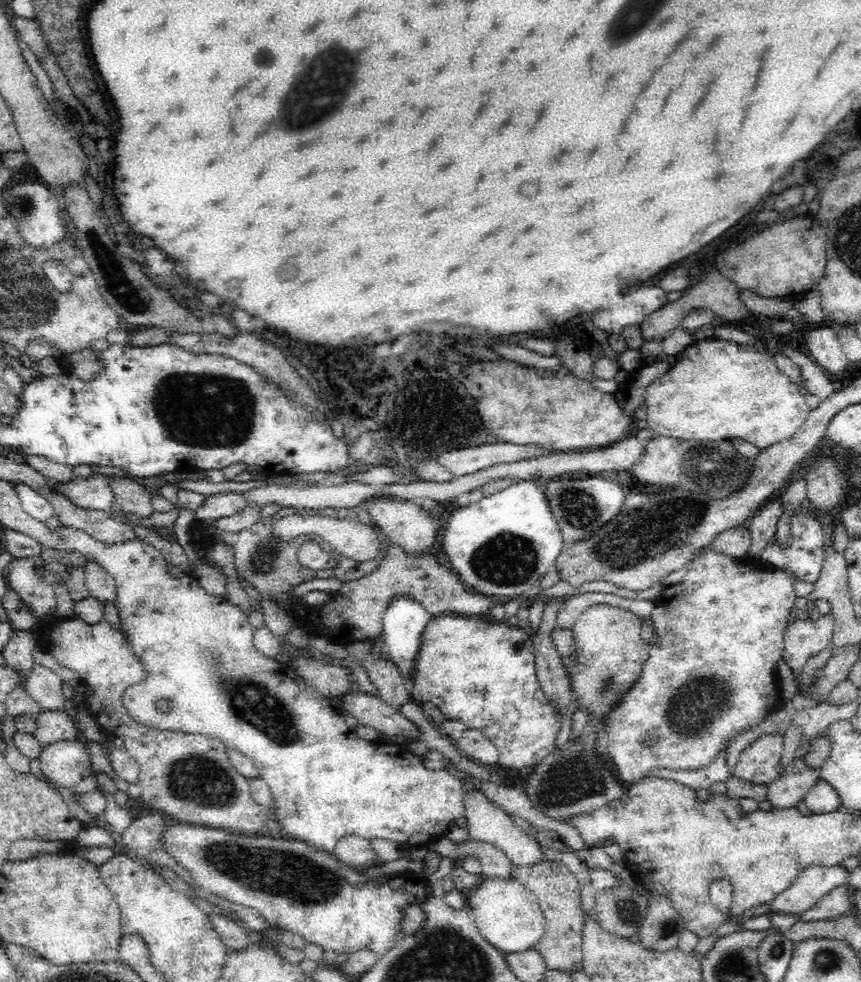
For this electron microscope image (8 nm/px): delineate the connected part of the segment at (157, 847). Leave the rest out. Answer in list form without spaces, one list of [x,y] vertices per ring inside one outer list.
[[[150,814],[150,816],[144,816],[144,818],[138,818],[138,820],[134,820],[122,834],[120,834],[120,844],[126,844],[130,850],[134,850],[136,852],[136,856],[138,858],[148,858],[148,860],[152,860],[152,862],[158,862],[158,864],[162,864],[162,868],[164,866],[168,866],[172,872],[176,872],[182,880],[186,880],[192,888],[194,888],[194,892],[196,892],[196,896],[200,896],[200,898],[204,898],[206,902],[210,902],[212,906],[222,906],[224,910],[232,910],[232,912],[236,912],[246,924],[248,924],[248,928],[250,930],[254,930],[254,932],[258,932],[258,934],[262,934],[264,930],[268,930],[270,928],[270,924],[268,924],[268,920],[264,920],[254,908],[248,908],[248,906],[242,906],[242,904],[234,904],[234,902],[228,902],[226,898],[220,898],[220,896],[214,896],[214,894],[208,894],[206,890],[202,890],[202,886],[196,886],[194,884],[194,878],[190,876],[190,872],[186,870],[186,868],[182,868],[166,850],[164,850],[164,840],[162,840],[162,832],[166,830],[166,826],[174,826],[174,824],[178,824],[174,818],[170,818],[170,816],[166,816],[166,814]]]

